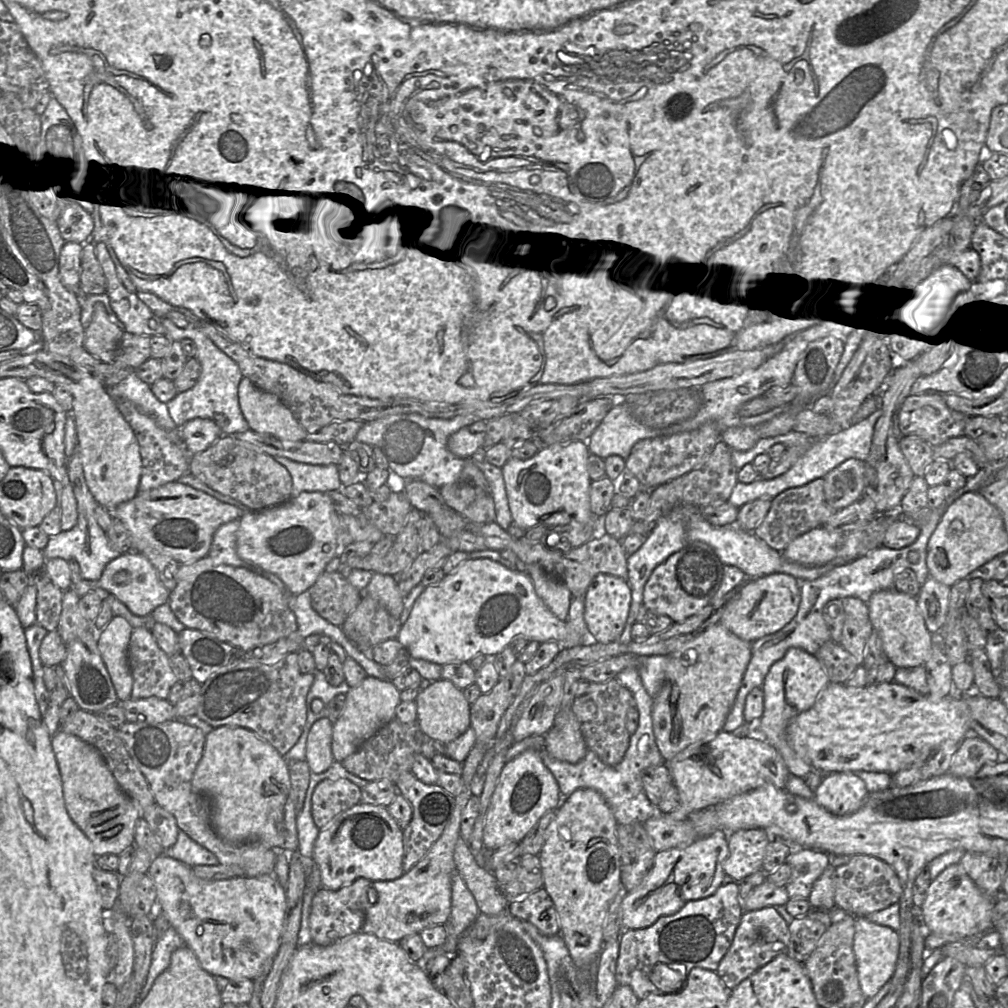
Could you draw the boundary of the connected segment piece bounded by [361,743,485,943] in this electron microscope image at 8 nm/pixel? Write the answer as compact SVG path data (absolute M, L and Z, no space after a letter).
M475 745L471 748L462 763L461 778L463 790L455 797L451 817L440 837L433 843L425 856L411 870L397 879L376 881L371 888L377 891L375 903L368 900L365 920L361 931L376 937L399 943L408 935L420 934L429 927L443 925L449 919L451 912L451 876L456 871L453 854L456 842L460 837L461 814L471 797L471 781L485 754L485 745Z

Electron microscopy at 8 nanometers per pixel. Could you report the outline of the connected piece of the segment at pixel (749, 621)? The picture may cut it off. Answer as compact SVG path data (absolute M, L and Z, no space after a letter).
M772 573L748 579L728 602L719 623L739 638L754 641L781 630L797 614L801 601L801 582L786 573Z

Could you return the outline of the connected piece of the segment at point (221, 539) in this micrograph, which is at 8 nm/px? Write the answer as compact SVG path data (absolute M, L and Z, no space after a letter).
M234 520L221 525L215 532L208 556L215 565L230 565L234 567L245 567L258 574L265 576L285 593L285 585L282 580L273 573L266 572L256 565L242 560L237 554L237 531L239 520Z

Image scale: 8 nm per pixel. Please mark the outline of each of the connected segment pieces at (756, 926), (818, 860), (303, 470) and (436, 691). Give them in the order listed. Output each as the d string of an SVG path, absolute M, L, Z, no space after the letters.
M772 906L743 911L731 945L719 962L716 973L724 985L732 990L756 970L786 951L789 942L787 922Z
M794 848L787 856L786 863L791 868L791 876L785 888L787 890L789 898L808 898L814 882L820 877L826 867L830 864L830 857L828 853L812 849L812 848Z
M273 457L278 463L283 465L291 475L292 498L296 498L302 492L328 493L334 490L340 490L343 486L336 464L313 465L296 462L286 457Z
M439 679L424 685L415 699L417 723L427 738L447 744L462 735L470 726L470 704L449 680Z

